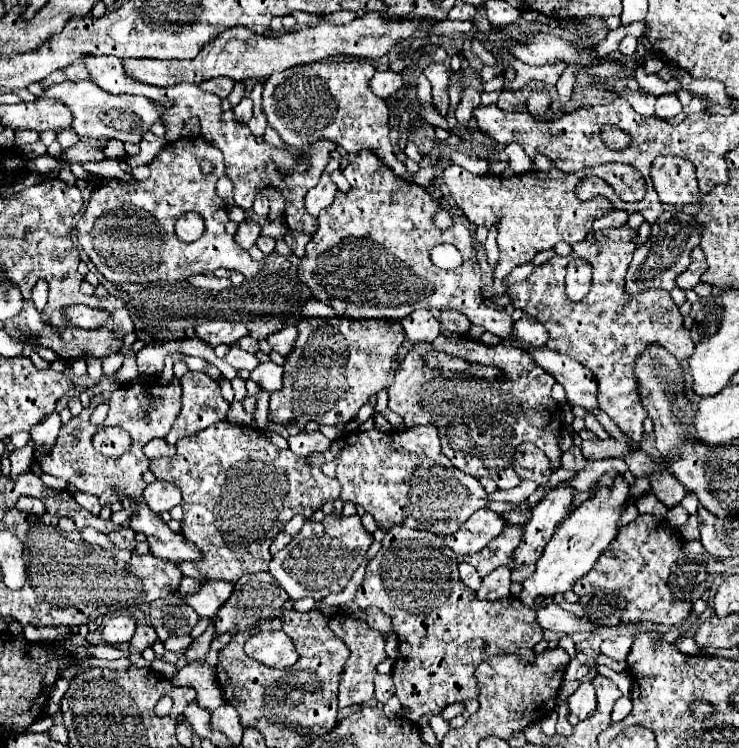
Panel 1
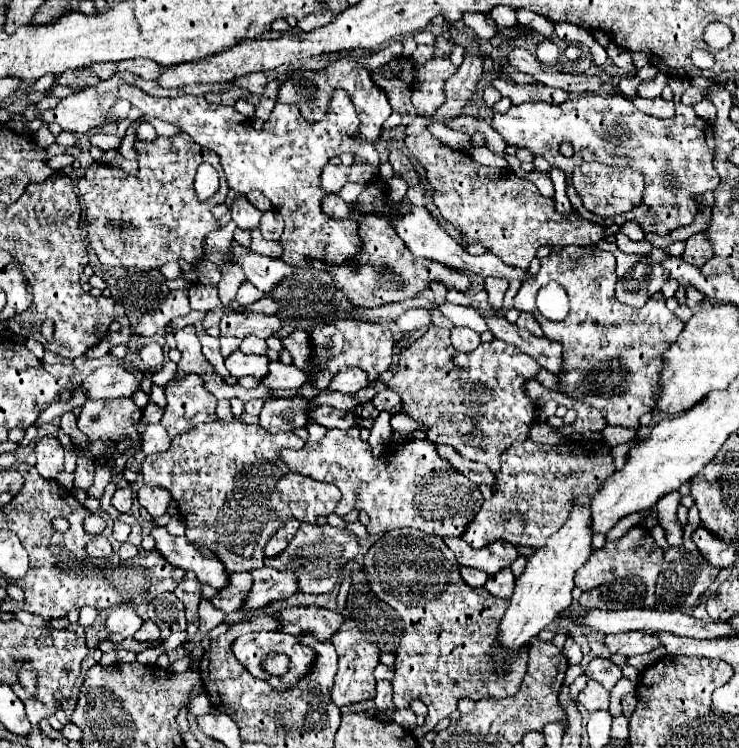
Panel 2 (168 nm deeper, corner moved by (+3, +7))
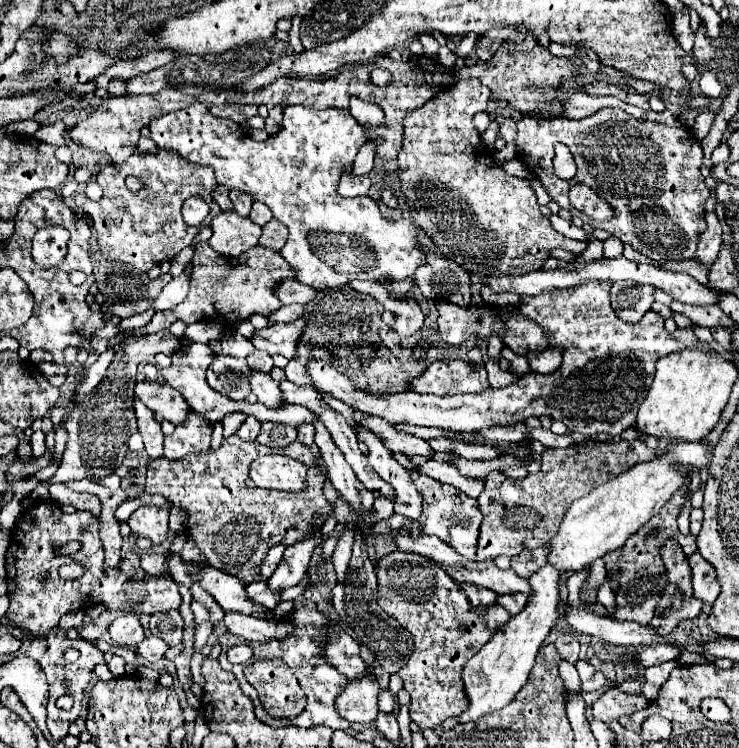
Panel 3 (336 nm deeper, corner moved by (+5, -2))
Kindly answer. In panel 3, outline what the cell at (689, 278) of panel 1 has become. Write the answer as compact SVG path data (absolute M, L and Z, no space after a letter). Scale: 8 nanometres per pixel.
M715 210L705 212L705 222L707 222L707 230L703 232L699 248L697 248L697 262L713 264L721 248L721 224Z

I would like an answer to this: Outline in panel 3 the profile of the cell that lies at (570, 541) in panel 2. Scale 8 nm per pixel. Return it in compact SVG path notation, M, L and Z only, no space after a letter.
M551 564L541 568L529 578L529 584L533 588L533 596L529 598L527 608L519 616L513 616L495 636L465 664L463 668L463 688L467 696L467 710L457 718L461 724L479 720L487 712L501 710L507 706L515 694L527 684L527 676L535 664L535 656L547 638L549 630L555 626L555 622L561 618L559 608L559 582L565 580L563 574L557 574Z

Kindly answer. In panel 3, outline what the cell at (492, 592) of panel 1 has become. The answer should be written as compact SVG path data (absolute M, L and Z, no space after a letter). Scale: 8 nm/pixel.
M515 592L511 596L497 596L497 604L501 604L503 608L507 608L511 612L511 616L519 614L527 606L527 602L529 602L529 598L523 596L523 594L519 594L519 592Z

